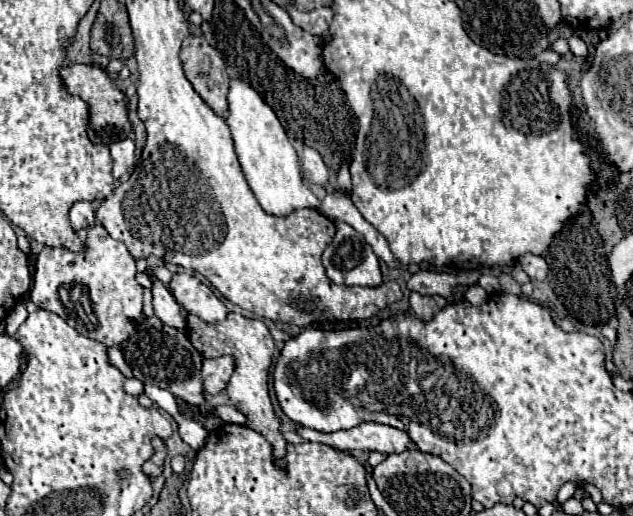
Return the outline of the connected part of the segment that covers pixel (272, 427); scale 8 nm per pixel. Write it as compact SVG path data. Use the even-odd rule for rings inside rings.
M227 313L227 317L219 323L206 325L196 315L187 317L187 333L193 347L201 353L201 357L219 357L219 355L231 355L235 359L235 371L227 383L227 395L231 399L231 403L247 415L247 427L259 431L265 439L271 441L273 445L273 453L275 457L279 457L277 465L283 467L285 461L285 445L287 441L283 439L281 431L279 431L279 423L277 417L273 413L271 407L271 399L269 399L269 385L267 385L267 377L269 377L269 367L271 367L273 358L277 355L276 343L269 333L269 329L265 327L265 323L261 319L249 319L243 317L241 313Z

